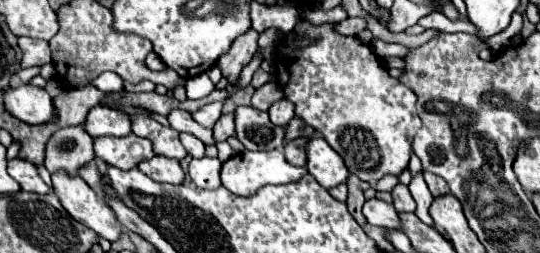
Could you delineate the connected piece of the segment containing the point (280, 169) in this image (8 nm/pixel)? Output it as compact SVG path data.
M274 149L270 153L266 151L244 151L238 153L236 157L228 159L222 165L222 185L232 191L234 195L254 195L260 187L264 185L284 185L284 183L294 183L300 181L308 173L306 167L294 167L284 159L284 151Z

